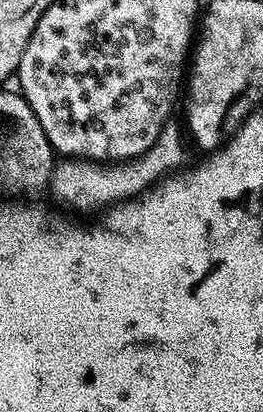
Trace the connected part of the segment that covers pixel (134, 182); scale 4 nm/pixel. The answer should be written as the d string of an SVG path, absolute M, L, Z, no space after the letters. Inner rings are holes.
M169 122L161 130L161 134L157 138L157 142L153 142L153 146L149 146L149 150L145 150L142 154L118 165L119 172L110 172L108 165L103 162L88 162L83 158L63 158L59 164L54 165L49 181L50 193L57 199L68 200L71 204L77 204L83 208L86 204L103 204L102 206L112 205L114 202L122 201L124 198L135 198L148 188L152 187L161 177L164 177L172 170L178 169L184 163L183 160L183 136L185 140L185 132L175 125L175 122Z

